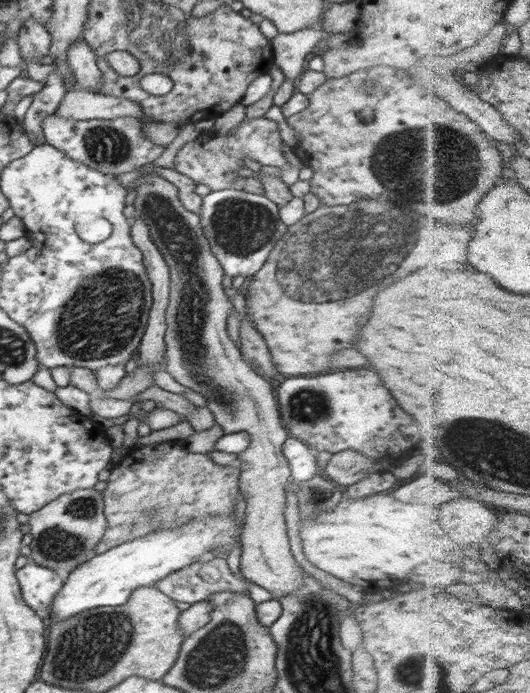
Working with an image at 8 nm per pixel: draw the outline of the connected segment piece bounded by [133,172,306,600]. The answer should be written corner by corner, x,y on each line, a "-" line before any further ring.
153,172
141,177
143,182
134,188
136,191
136,199
133,202
136,209
135,215
142,218
144,223
148,225
152,242
162,253
170,275
169,303
165,310
167,329
164,368
176,382
204,397
206,406
212,411
215,421
222,427
225,434
247,432
254,439
254,443
240,453
240,459
237,463
241,467
240,494
245,496
247,508
245,510
247,513
246,522
244,522
239,535
242,547
240,570
246,580
271,593
272,599
279,600
280,597
292,596
304,584
303,576
306,574
290,552
286,520
284,519
286,508
284,489
286,481
291,476
291,470
281,450
283,442
290,434
281,423
279,404
272,393
272,385
244,361
241,351
228,335
226,318
234,307
222,287
222,276
225,272
211,251
211,245
200,222
200,215
185,208
180,202
176,186
163,176

